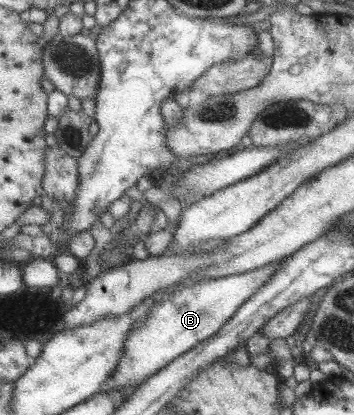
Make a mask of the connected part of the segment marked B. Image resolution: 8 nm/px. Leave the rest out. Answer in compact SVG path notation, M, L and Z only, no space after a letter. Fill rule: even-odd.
M283 261L267 264L244 274L210 279L191 284L177 290L162 302L159 302L149 316L139 320L136 328L126 341L126 350L115 374L115 388L130 396L135 388L151 376L167 368L174 360L193 350L203 340L217 334L222 327L239 311L239 308L266 286Z

